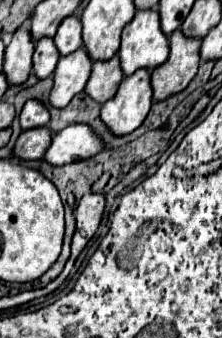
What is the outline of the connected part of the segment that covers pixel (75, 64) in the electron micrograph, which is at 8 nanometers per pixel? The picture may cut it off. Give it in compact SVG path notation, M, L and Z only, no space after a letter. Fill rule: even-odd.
M78 48L74 54L62 56L54 70L54 90L50 94L50 104L56 108L66 106L72 96L84 90L90 70L92 62L86 58L86 50Z

